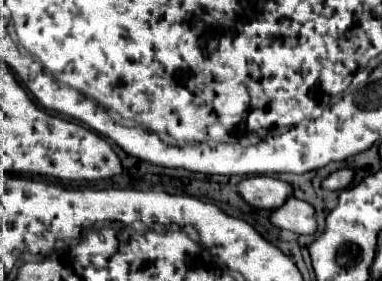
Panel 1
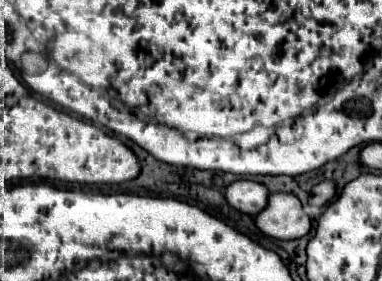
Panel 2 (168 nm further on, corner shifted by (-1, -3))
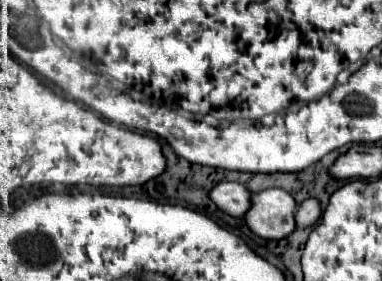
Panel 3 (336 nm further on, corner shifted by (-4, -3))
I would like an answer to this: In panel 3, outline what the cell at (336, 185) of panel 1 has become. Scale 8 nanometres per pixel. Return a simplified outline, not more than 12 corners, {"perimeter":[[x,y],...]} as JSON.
{"perimeter":[[305,200],[295,212],[297,228],[319,220],[319,200]]}

